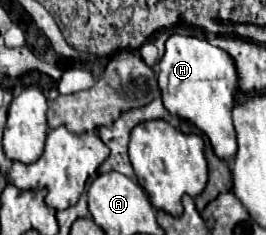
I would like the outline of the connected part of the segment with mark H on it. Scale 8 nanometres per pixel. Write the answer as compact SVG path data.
M181 34L169 36L165 48L165 56L159 62L159 88L165 108L197 126L209 138L219 158L233 158L237 140L231 110L237 92L237 70L231 56L207 40Z

